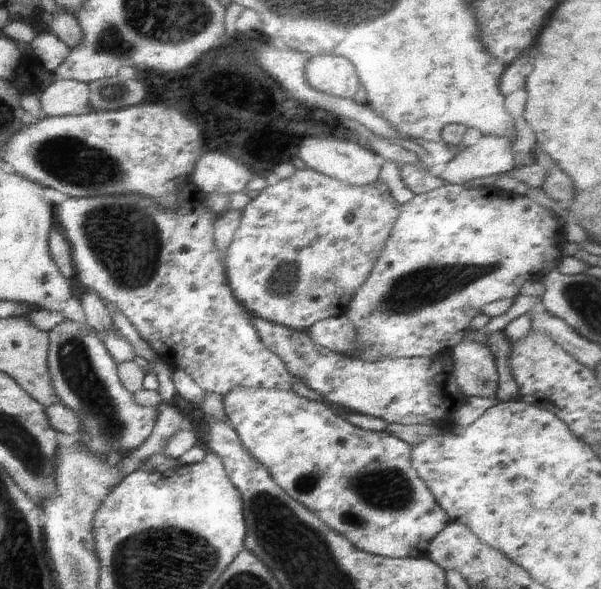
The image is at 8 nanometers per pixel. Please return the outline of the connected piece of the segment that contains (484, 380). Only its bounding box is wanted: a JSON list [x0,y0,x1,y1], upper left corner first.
[453,342,499,397]

